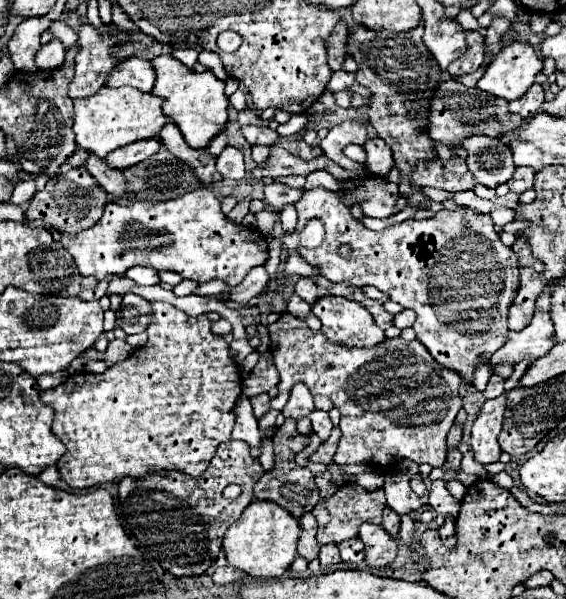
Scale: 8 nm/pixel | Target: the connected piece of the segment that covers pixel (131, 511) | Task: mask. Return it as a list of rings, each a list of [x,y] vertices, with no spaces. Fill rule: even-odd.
[[[226,441],[220,443],[218,450],[212,458],[209,467],[198,479],[180,473],[178,471],[168,471],[164,475],[148,475],[144,479],[136,477],[124,477],[118,483],[118,519],[132,539],[132,543],[140,549],[140,553],[148,559],[156,559],[168,573],[176,577],[190,577],[190,575],[202,575],[208,571],[208,567],[216,561],[222,549],[222,539],[228,527],[240,517],[244,507],[252,501],[252,489],[262,477],[264,469],[258,459],[252,457],[248,445],[244,441]],[[230,483],[238,483],[242,487],[242,493],[238,499],[226,499],[222,495],[222,489]]]

